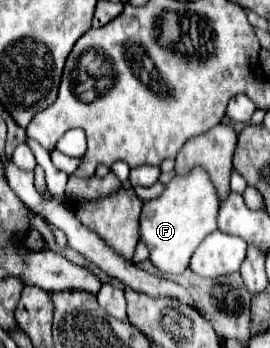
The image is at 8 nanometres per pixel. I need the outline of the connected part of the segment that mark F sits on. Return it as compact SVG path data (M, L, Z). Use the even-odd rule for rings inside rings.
M195 166L185 176L175 176L159 198L147 200L143 204L139 234L151 250L151 262L163 274L183 274L189 268L189 260L203 238L217 230L217 210L217 190L201 166Z

